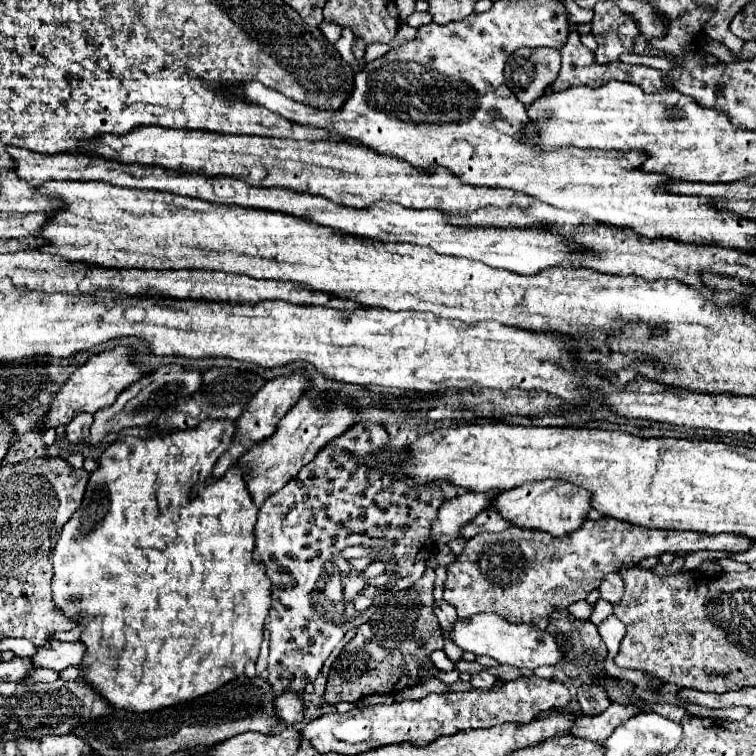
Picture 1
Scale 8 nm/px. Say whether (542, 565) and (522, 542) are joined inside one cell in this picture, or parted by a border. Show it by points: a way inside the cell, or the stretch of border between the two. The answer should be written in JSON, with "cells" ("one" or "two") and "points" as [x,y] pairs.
{"cells":"one","points":[[539,565]]}

